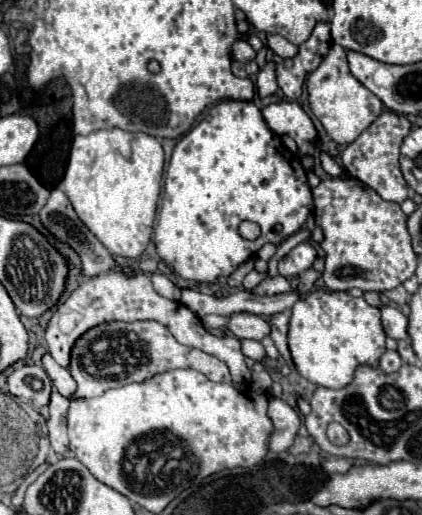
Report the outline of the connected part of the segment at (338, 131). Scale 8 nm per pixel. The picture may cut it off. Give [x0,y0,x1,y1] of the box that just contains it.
[306,44,383,144]

